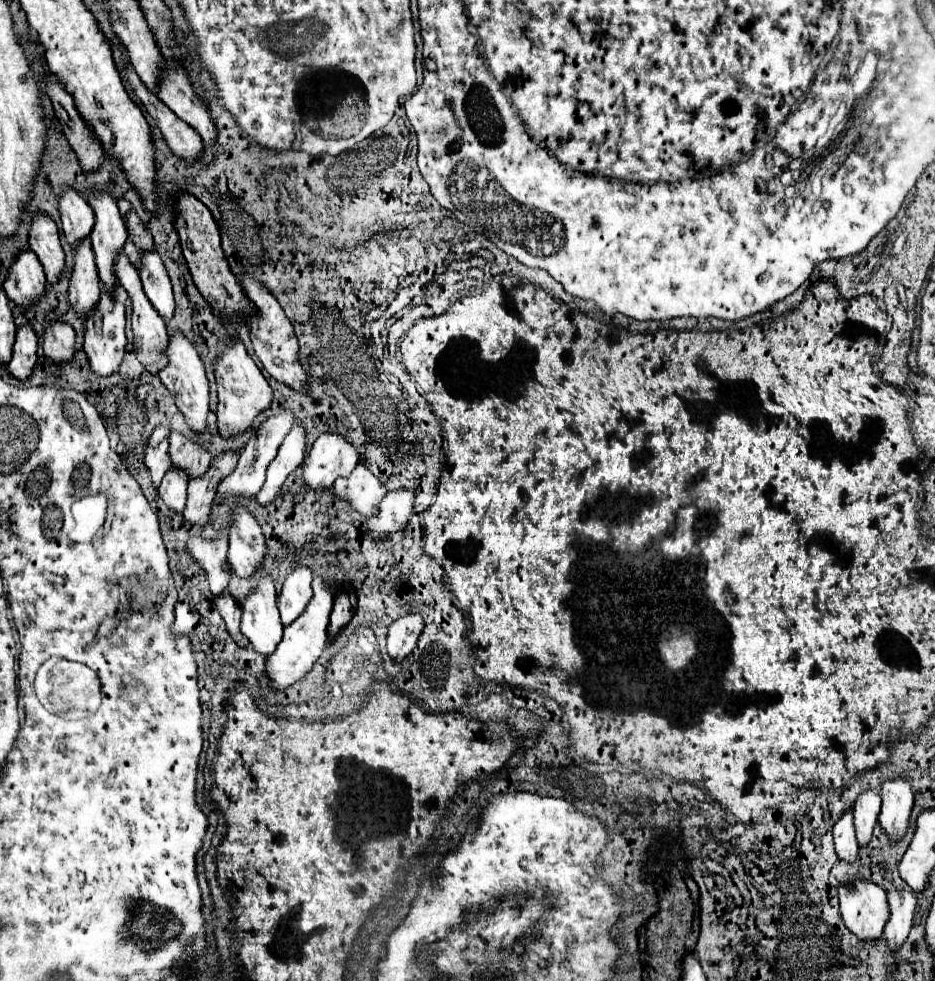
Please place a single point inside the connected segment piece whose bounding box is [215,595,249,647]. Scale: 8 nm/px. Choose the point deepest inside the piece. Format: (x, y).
(230, 610)

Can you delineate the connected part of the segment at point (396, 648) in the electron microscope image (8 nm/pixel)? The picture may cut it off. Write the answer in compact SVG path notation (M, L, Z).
M409 613L389 625L387 653L395 663L403 661L415 649L421 629L423 629L423 619L417 613Z

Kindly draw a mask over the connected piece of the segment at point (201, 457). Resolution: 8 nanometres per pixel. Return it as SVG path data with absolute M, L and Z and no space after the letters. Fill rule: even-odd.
M171 433L169 457L171 457L173 467L185 471L189 479L205 475L205 471L211 465L209 451L205 447L201 447L199 443L181 437L181 433Z

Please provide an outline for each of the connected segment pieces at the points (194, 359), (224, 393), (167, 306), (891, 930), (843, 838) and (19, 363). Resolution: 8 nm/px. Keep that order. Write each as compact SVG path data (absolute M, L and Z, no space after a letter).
M181 333L171 335L169 339L169 347L167 347L167 357L169 357L169 365L159 373L161 383L169 389L169 393L175 399L175 405L179 407L179 411L185 417L187 427L193 433L205 433L207 431L207 413L209 413L209 381L205 375L205 367L203 361L199 359L193 343L189 343L189 339L185 339Z
M233 341L231 345L225 347L221 357L217 359L215 367L215 377L217 377L217 387L219 387L219 407L217 407L217 427L219 435L223 439L235 437L251 429L257 413L265 411L273 403L273 389L265 381L263 373L259 367L253 363L253 359L247 355L245 347L241 341Z
M145 253L143 255L143 267L139 271L143 291L155 311L169 321L175 311L175 301L173 301L173 291L171 291L171 281L165 271L165 265L157 253Z
M887 891L891 917L885 925L885 939L891 951L899 951L905 943L909 929L913 925L913 915L917 907L917 899L907 891Z
M845 813L833 827L833 839L835 839L835 853L841 861L853 863L857 859L857 839L855 839L855 829L853 829L853 815Z
M25 325L17 331L17 341L15 341L15 347L13 347L13 357L7 365L7 371L11 377L19 379L19 381L25 381L31 373L33 373L33 367L37 363L37 335L35 331Z

